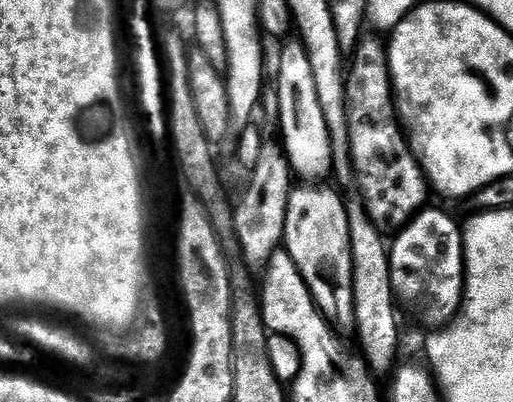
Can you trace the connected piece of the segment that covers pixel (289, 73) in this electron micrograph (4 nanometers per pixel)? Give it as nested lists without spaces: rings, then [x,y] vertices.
[[[300,43],[289,45],[281,54],[281,62],[279,64],[279,76],[275,89],[278,92],[280,114],[278,127],[283,136],[281,143],[284,147],[292,173],[305,184],[317,184],[323,182],[327,176],[332,173],[333,158],[332,158],[332,142],[330,133],[325,122],[325,116],[319,102],[317,86],[315,84],[315,76],[313,68],[311,68],[309,57],[305,51],[305,47]]]

